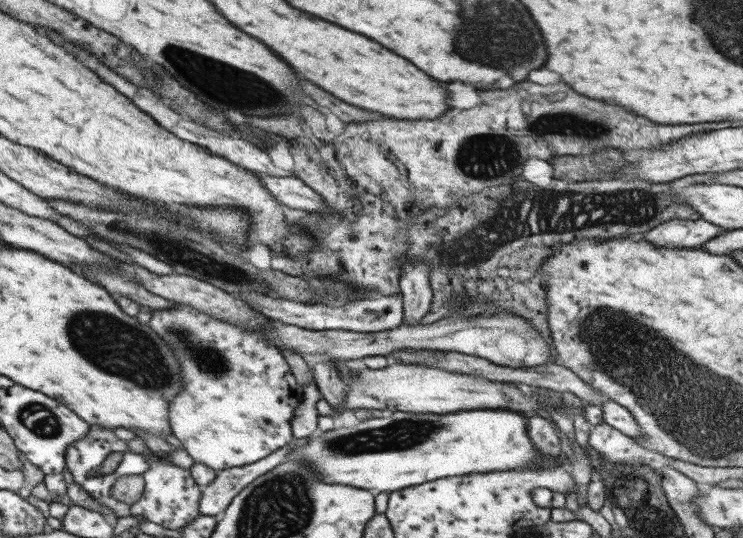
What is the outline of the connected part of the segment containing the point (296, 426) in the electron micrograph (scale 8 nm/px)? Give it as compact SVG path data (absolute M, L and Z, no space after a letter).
M309 380L309 384L303 386L301 394L303 394L303 400L295 408L295 414L291 420L291 434L295 440L305 440L317 432L317 416L319 414L317 414L315 404L321 398L321 392L319 392L317 384L313 380Z

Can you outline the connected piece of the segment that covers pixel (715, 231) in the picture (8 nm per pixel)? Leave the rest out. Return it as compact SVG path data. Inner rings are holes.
M699 218L699 220L669 220L641 236L645 236L645 240L651 244L695 250L701 244L707 244L711 238L721 236L725 232L727 230L721 230L719 226Z

